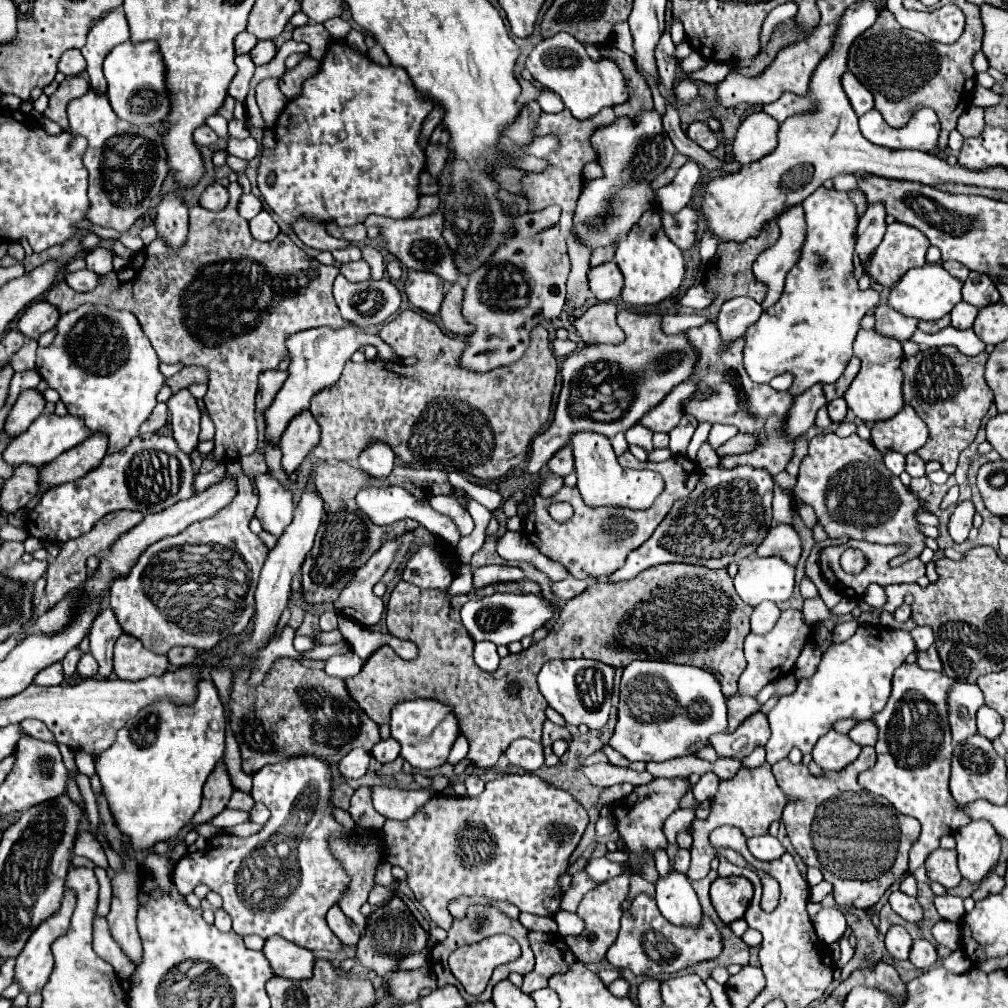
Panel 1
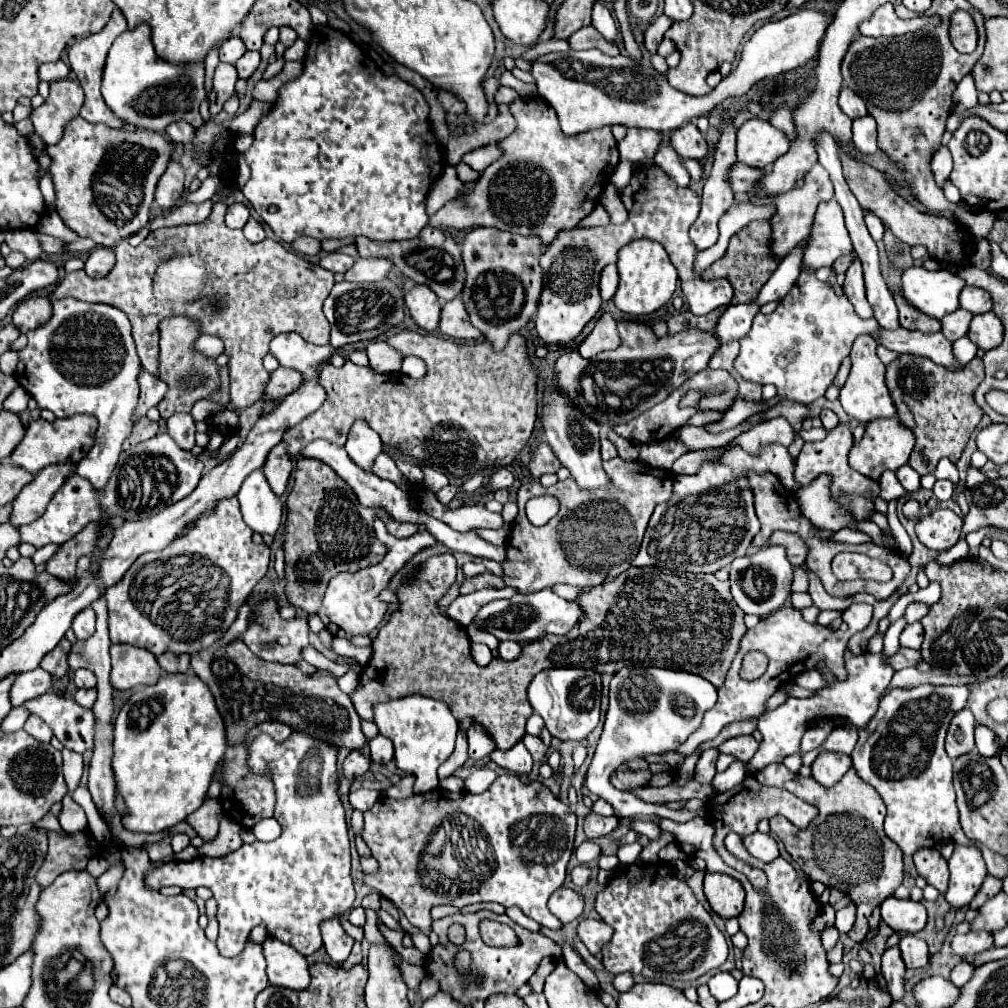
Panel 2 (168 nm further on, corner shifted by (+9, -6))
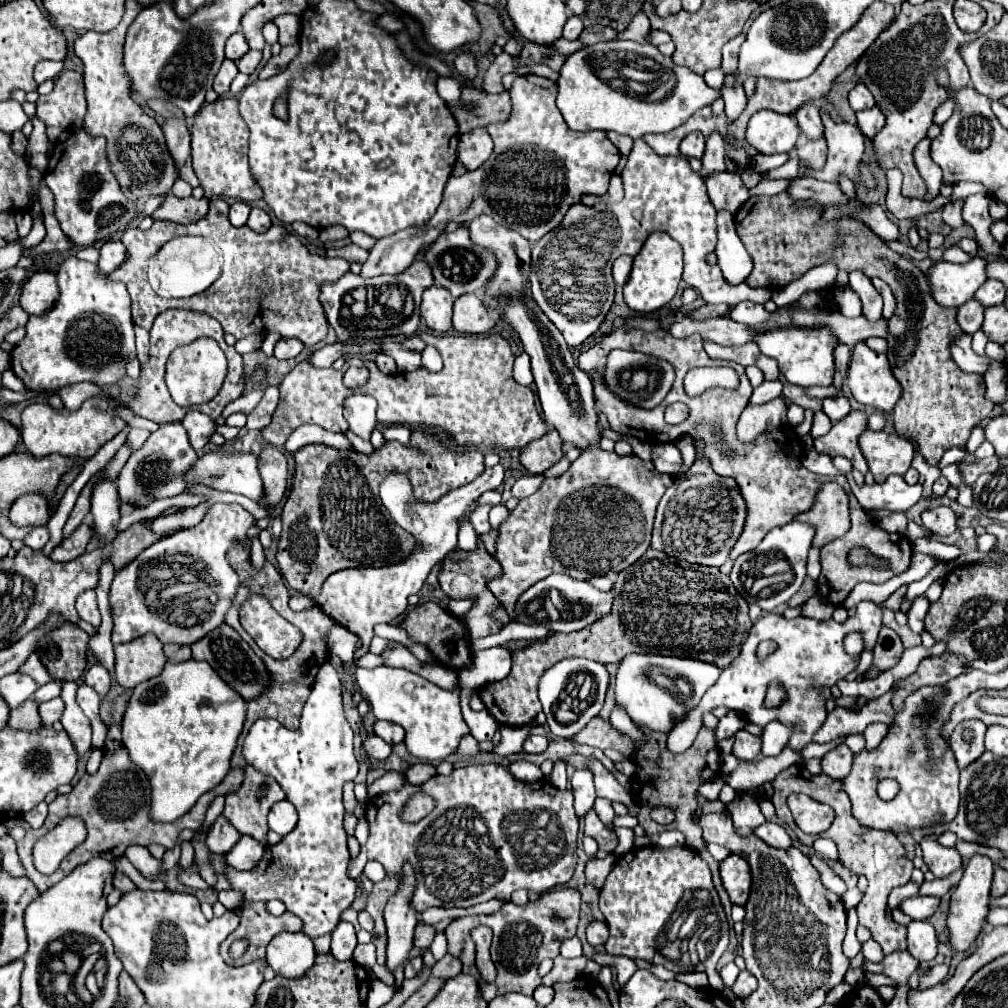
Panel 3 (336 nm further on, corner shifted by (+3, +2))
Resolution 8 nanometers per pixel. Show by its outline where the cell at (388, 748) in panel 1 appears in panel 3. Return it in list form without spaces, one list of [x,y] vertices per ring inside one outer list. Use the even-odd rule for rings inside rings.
[[[376,721],[374,723],[374,733],[390,745],[398,745],[398,743],[404,741],[404,729],[396,723],[390,723],[390,721]]]

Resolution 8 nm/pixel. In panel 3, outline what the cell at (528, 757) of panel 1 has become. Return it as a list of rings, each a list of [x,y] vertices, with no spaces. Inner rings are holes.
[[[526,759],[514,761],[514,763],[510,765],[510,771],[512,771],[514,777],[518,777],[520,781],[538,781],[538,779],[544,777],[542,771],[540,771],[540,767],[534,765],[534,763],[530,763],[530,761],[526,761]]]

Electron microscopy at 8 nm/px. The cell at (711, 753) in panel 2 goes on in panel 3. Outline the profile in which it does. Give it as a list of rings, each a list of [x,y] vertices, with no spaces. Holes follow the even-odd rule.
[[[730,711],[726,717],[720,719],[720,723],[718,723],[716,731],[714,731],[714,737],[716,737],[716,741],[728,739],[728,737],[732,737],[736,731],[740,731],[744,725],[746,725],[746,721],[744,721],[738,713]]]

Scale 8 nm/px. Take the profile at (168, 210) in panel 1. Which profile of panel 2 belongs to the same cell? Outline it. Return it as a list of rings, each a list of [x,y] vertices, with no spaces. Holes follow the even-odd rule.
[[[170,159],[168,169],[158,181],[154,199],[156,203],[160,203],[164,211],[170,211],[174,205],[180,203],[182,195],[184,195],[184,167],[180,165],[180,161]]]

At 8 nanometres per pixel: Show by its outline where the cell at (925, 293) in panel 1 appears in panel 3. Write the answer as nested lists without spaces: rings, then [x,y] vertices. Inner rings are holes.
[[[974,257],[970,263],[958,265],[958,263],[948,263],[948,261],[934,261],[926,273],[932,297],[938,301],[938,305],[942,307],[960,307],[964,305],[968,299],[974,297],[976,289],[988,279],[986,277],[986,261],[980,257]]]

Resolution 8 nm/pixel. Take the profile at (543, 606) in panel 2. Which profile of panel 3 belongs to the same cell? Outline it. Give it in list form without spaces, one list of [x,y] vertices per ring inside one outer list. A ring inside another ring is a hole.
[[[550,575],[520,595],[514,613],[518,623],[538,623],[548,627],[550,631],[570,633],[570,631],[580,631],[586,625],[594,623],[598,617],[610,613],[612,597],[614,597],[612,591],[608,593],[598,591],[586,581],[576,581],[566,575]]]

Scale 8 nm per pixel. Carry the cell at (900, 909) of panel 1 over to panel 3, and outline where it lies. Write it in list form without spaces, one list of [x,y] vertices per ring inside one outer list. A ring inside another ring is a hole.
[[[916,895],[916,897],[904,899],[898,907],[908,917],[912,917],[916,921],[926,921],[928,917],[934,915],[934,911],[938,909],[938,903],[940,903],[938,897],[922,897],[922,895]]]

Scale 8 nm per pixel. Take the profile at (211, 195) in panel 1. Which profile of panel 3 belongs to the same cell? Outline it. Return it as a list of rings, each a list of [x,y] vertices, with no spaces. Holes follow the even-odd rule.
[[[168,195],[166,201],[152,213],[152,219],[158,221],[174,221],[174,223],[196,223],[200,221],[204,215],[208,213],[208,199],[194,199],[190,197],[176,197],[176,195]]]

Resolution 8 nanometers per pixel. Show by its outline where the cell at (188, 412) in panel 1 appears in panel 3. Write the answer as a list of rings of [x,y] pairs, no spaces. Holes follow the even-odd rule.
[[[190,409],[186,413],[186,417],[182,419],[182,427],[188,431],[188,439],[190,439],[190,445],[196,449],[196,451],[202,451],[210,439],[210,435],[214,433],[216,429],[216,423],[206,417],[204,413],[200,411],[194,411]]]

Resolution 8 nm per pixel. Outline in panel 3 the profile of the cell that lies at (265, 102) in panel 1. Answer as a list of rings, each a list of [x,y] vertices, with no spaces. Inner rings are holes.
[[[278,15],[274,19],[274,23],[278,25],[280,29],[280,39],[278,43],[284,47],[284,45],[294,45],[298,43],[298,37],[300,37],[300,17],[298,15]]]

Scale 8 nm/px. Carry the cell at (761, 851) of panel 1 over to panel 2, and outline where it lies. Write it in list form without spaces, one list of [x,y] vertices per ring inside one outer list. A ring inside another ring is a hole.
[[[752,833],[748,837],[744,837],[744,845],[750,851],[752,857],[760,859],[760,861],[774,861],[778,857],[778,843],[774,841],[772,835],[764,835],[764,833]]]

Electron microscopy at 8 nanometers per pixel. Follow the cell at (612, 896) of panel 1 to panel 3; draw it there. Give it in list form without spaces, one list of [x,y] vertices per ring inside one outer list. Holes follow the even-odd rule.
[[[592,921],[588,927],[586,927],[586,937],[588,937],[588,943],[598,947],[598,945],[604,945],[606,939],[610,935],[610,929],[604,921]]]

